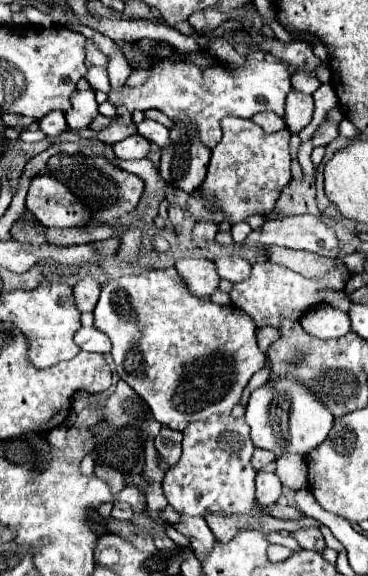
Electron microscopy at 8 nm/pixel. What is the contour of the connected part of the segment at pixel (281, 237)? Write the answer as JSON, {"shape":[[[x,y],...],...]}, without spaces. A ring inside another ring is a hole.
{"shape":[[[312,214],[290,216],[282,220],[266,220],[262,228],[250,232],[248,244],[286,246],[332,258],[340,252],[340,244],[334,230]]]}

